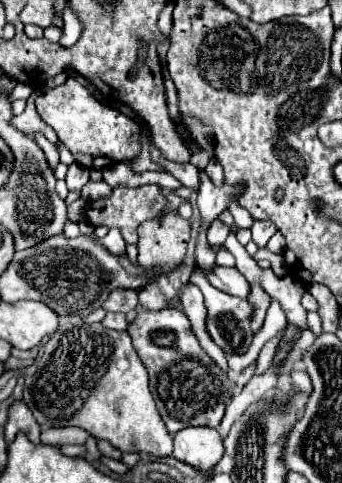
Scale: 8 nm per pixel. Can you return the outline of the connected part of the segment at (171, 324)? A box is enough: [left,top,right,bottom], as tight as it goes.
[128,309,234,435]

